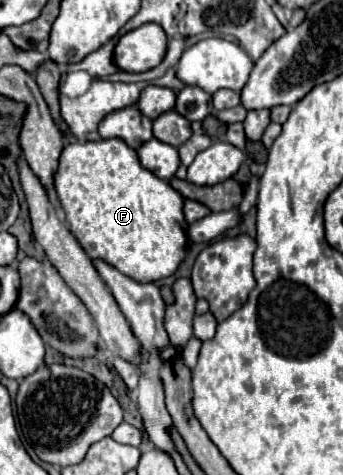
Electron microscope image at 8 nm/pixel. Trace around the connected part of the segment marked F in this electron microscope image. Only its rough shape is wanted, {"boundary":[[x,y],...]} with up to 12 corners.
{"boundary":[[111,138],[69,142],[55,190],[91,260],[169,278],[185,198]]}

